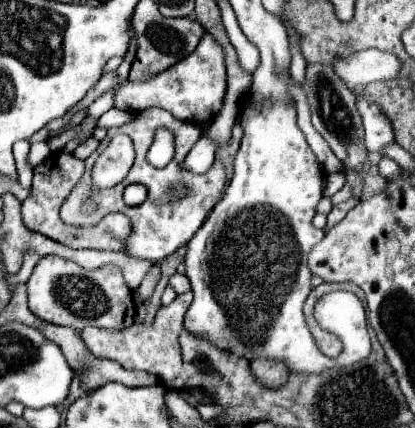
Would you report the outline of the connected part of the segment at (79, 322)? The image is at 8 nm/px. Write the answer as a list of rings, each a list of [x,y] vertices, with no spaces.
[[[48,255],[38,261],[28,283],[28,307],[30,311],[46,323],[72,327],[82,333],[86,327],[98,327],[106,331],[124,329],[124,319],[132,323],[134,319],[134,299],[122,273],[118,269],[96,269],[86,271],[74,261]]]

